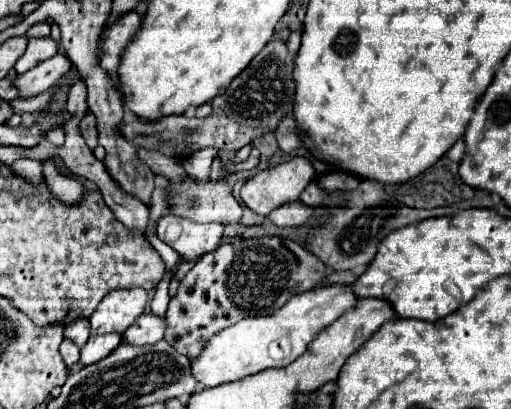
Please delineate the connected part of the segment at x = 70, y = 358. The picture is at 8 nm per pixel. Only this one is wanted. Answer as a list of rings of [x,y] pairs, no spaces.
[[[65,339],[59,347],[61,355],[63,355],[63,361],[67,363],[67,367],[73,367],[77,361],[79,361],[79,347],[71,341],[71,339]]]

